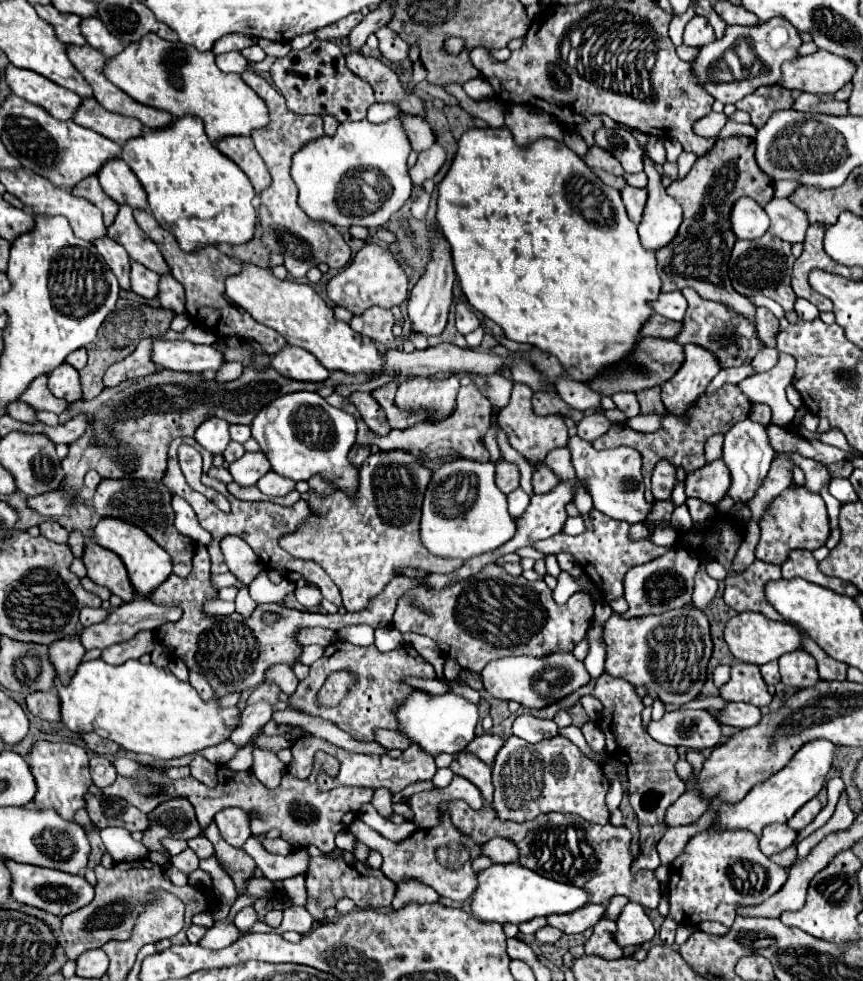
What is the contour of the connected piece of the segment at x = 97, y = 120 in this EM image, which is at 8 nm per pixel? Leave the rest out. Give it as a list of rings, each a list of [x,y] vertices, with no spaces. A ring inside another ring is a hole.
[[[83,98],[81,106],[73,114],[73,122],[95,130],[97,134],[113,140],[119,146],[123,144],[123,140],[129,140],[129,136],[143,132],[143,124],[139,124],[137,118],[109,112],[95,98]]]

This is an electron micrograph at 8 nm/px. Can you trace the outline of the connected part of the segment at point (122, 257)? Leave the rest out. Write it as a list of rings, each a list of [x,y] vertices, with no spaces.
[[[107,236],[97,238],[93,244],[95,244],[97,252],[105,258],[109,268],[115,272],[119,286],[127,290],[129,288],[129,256],[127,256],[127,252],[115,240],[111,240]]]

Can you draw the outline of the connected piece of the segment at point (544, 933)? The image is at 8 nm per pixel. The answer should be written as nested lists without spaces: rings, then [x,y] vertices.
[[[545,926],[545,928],[539,928],[537,932],[535,932],[535,938],[539,940],[539,942],[549,942],[549,944],[553,944],[553,942],[557,942],[559,938],[561,938],[561,930],[557,930],[557,928],[551,928],[551,926]]]

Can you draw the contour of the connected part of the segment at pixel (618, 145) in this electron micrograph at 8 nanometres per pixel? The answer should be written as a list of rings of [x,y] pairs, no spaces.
[[[603,126],[595,132],[595,146],[615,156],[625,168],[625,172],[643,170],[643,148],[629,130]]]

